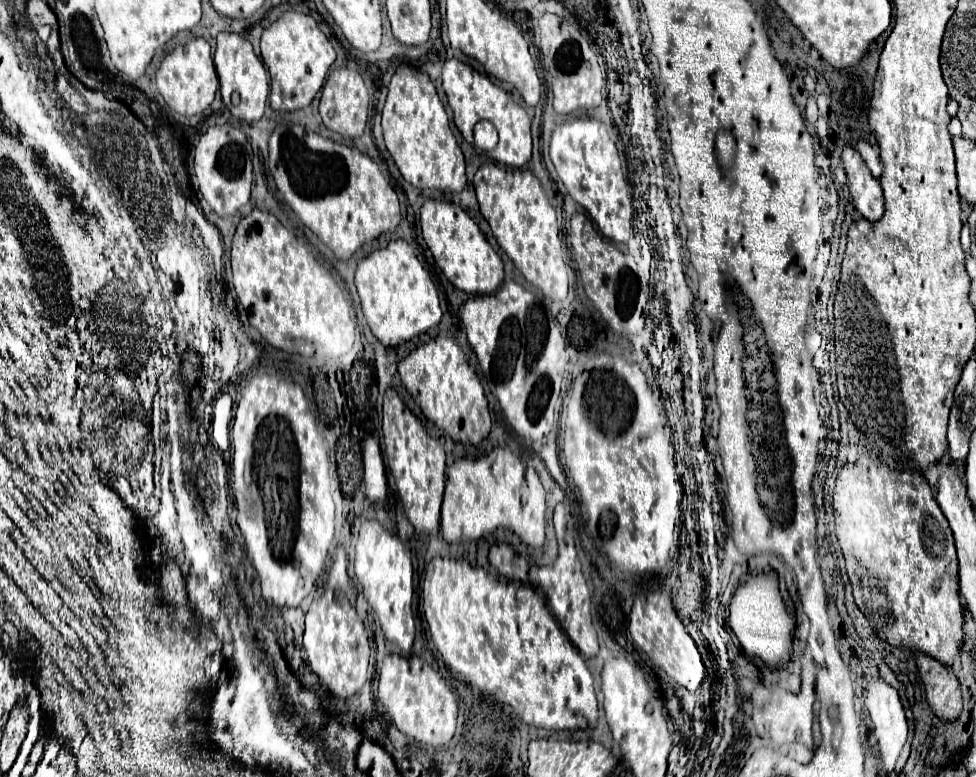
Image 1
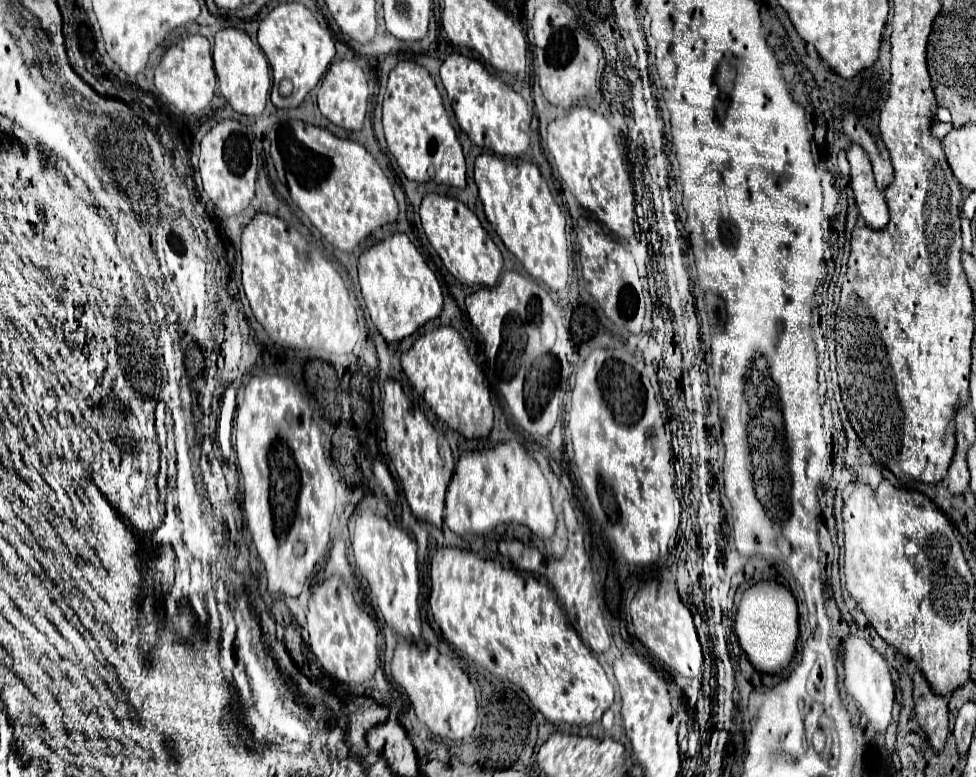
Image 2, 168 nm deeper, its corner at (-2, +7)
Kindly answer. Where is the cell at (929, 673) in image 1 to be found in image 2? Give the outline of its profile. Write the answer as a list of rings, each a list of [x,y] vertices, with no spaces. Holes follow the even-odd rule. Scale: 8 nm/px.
[[[915,671],[913,685],[913,701],[919,725],[927,733],[935,751],[941,751],[949,733],[949,699],[945,695],[937,695],[921,671]]]

